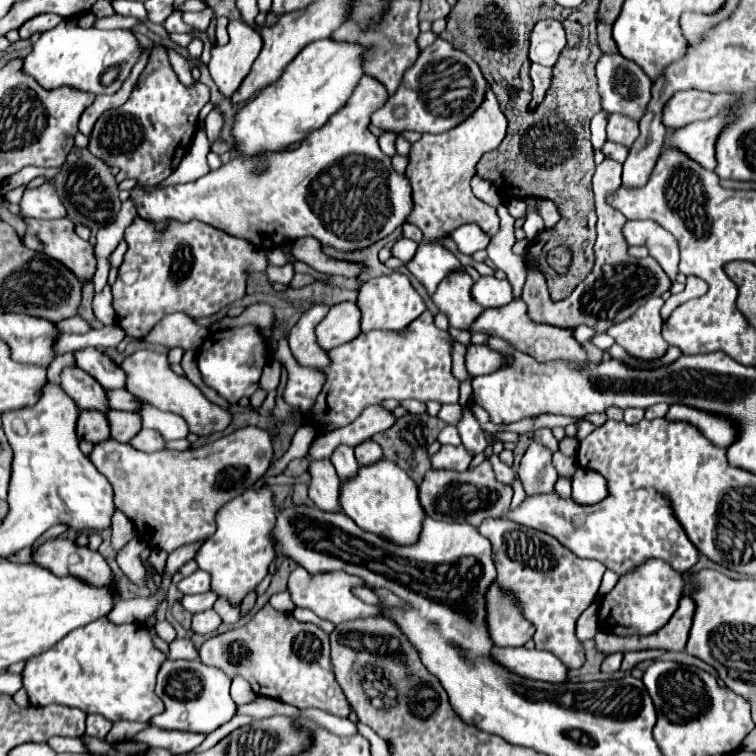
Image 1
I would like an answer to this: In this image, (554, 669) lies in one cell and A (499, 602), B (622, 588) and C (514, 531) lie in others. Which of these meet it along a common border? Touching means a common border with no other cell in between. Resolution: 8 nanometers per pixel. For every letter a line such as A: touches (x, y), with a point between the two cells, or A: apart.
A: touches (509, 647)
B: apart
C: touches (555, 655)

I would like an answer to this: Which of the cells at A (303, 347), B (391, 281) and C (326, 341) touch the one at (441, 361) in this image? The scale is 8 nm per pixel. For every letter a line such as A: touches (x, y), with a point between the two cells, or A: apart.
A: touches (329, 362)
B: touches (393, 330)
C: touches (344, 343)

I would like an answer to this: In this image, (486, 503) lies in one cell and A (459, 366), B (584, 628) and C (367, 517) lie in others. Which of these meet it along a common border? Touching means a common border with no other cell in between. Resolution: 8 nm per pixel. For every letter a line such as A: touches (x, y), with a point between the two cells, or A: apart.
A: apart
B: apart
C: touches (419, 501)

